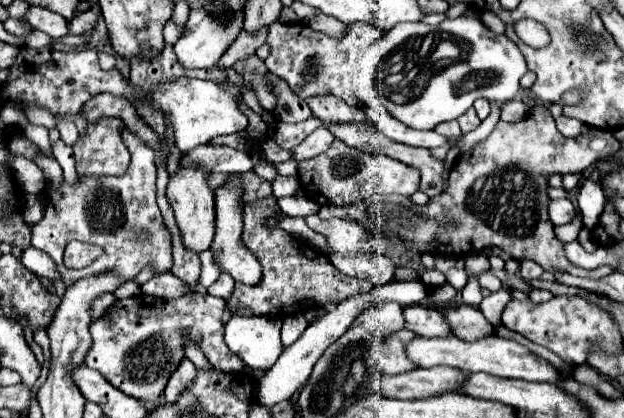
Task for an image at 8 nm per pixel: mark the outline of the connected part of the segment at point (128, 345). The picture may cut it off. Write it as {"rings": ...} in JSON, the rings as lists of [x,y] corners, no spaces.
{"rings":[[[187,294],[179,300],[159,300],[153,296],[133,296],[127,300],[117,300],[99,320],[91,322],[89,332],[93,338],[93,346],[85,356],[85,366],[93,368],[97,372],[103,374],[103,378],[113,384],[115,388],[119,388],[121,392],[125,392],[127,396],[133,398],[141,398],[147,402],[157,402],[159,396],[165,390],[167,378],[171,376],[171,372],[177,368],[179,360],[185,356],[183,352],[183,332],[187,332],[187,336],[201,346],[201,350],[205,352],[205,356],[209,358],[209,362],[215,368],[221,368],[225,372],[241,372],[245,368],[243,360],[239,360],[239,356],[235,356],[225,344],[223,344],[223,316],[225,310],[225,300],[223,298],[215,298],[209,294]]]}

